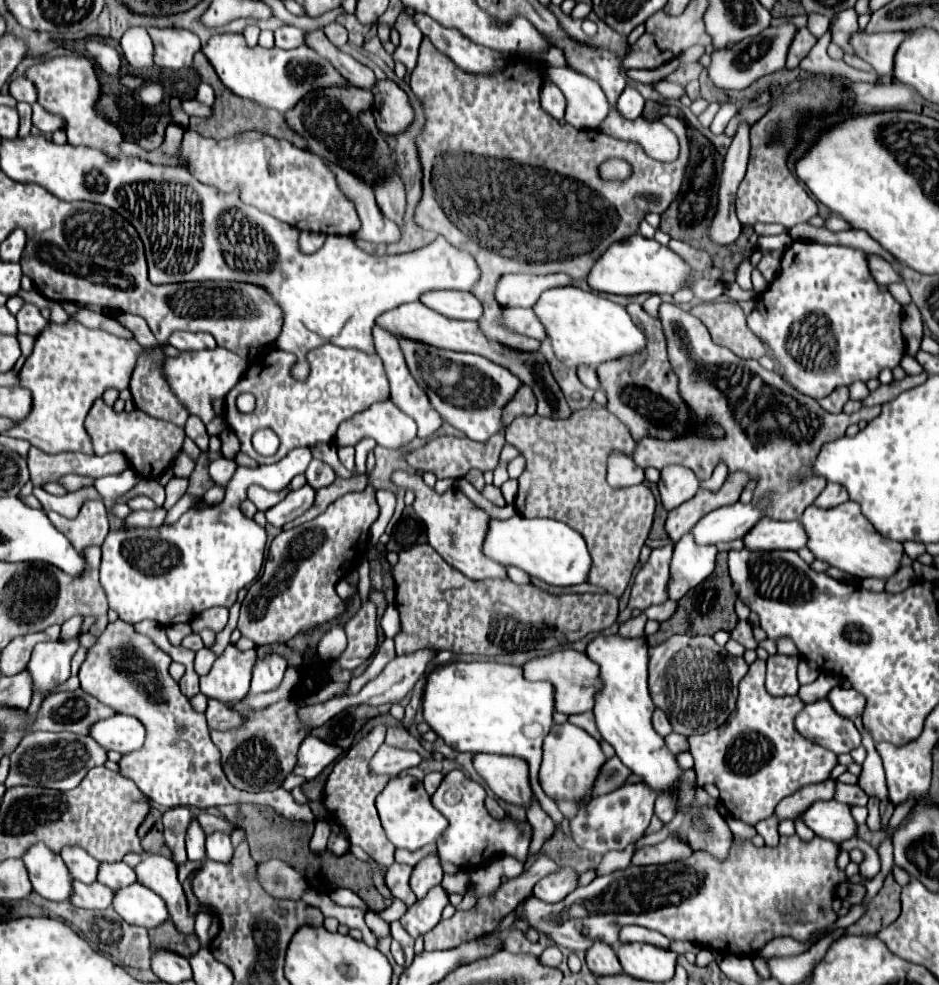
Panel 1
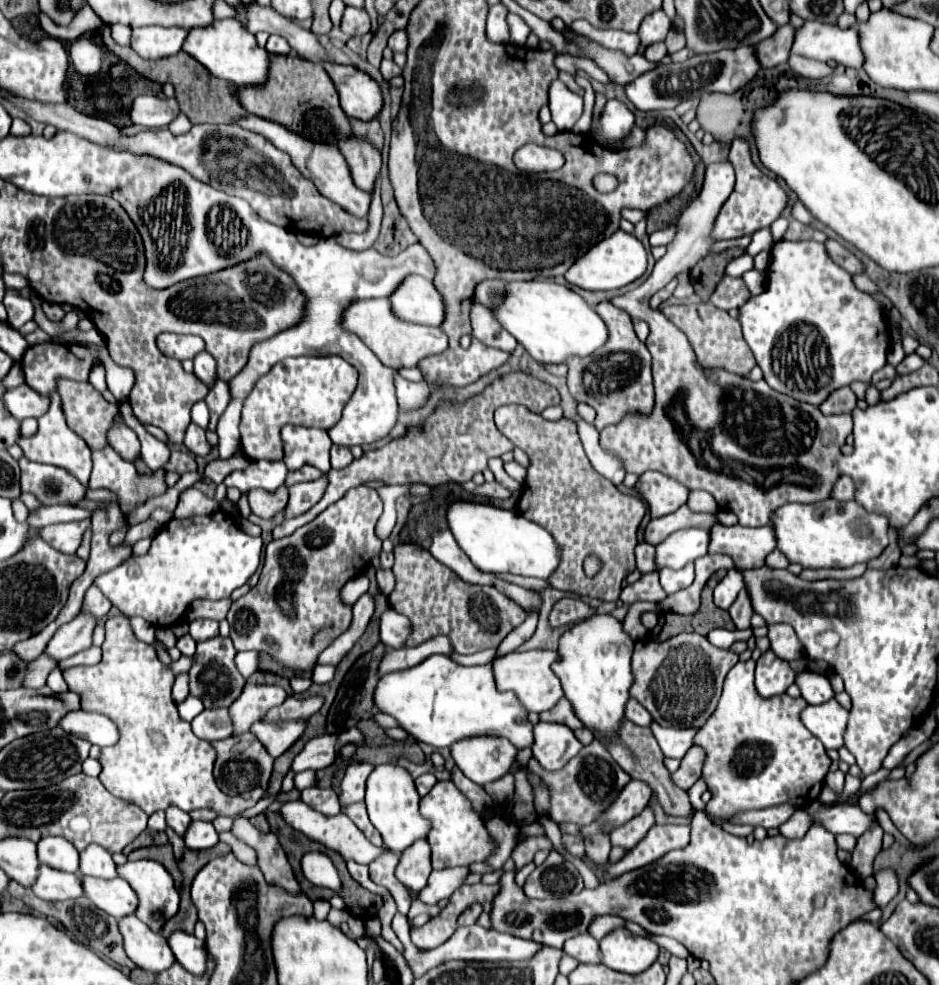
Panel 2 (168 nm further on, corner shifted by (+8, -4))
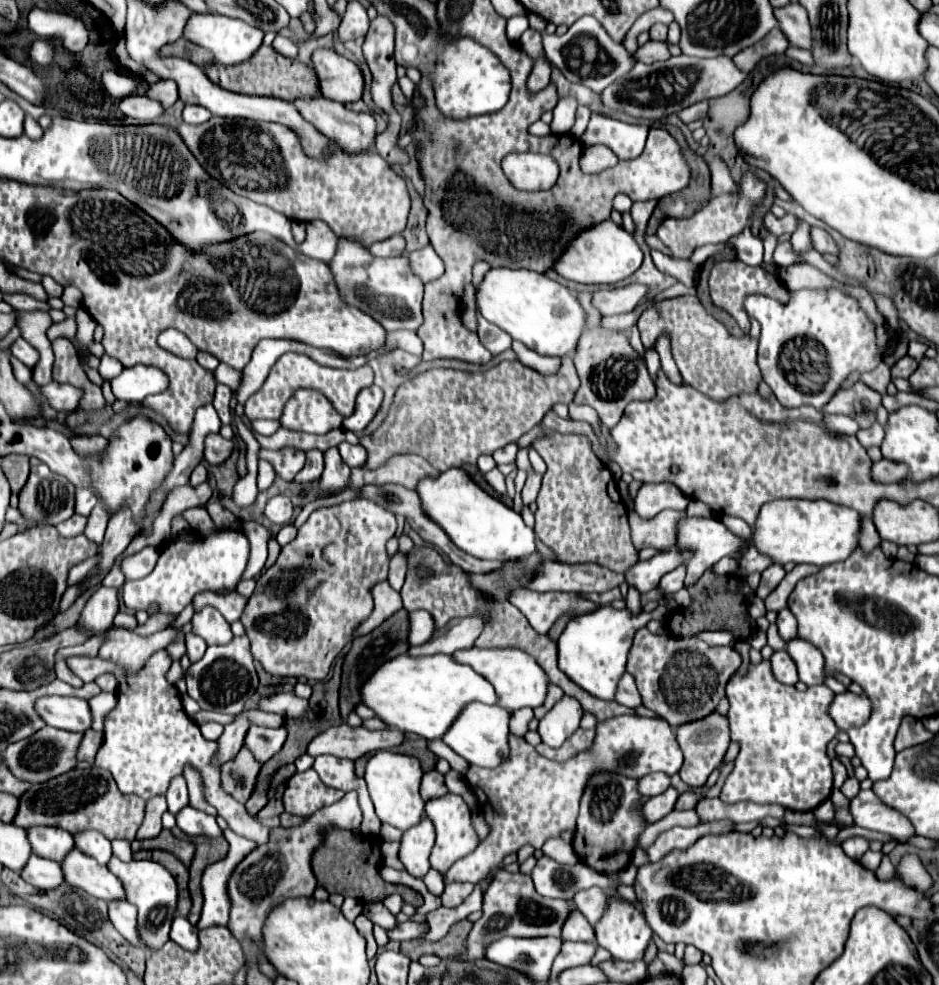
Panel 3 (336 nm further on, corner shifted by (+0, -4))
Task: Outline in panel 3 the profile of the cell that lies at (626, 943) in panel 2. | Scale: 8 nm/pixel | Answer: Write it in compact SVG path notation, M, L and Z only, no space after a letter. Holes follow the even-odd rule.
M625 899L609 901L603 919L595 925L595 933L597 943L617 961L643 961L653 939L653 931L641 909Z

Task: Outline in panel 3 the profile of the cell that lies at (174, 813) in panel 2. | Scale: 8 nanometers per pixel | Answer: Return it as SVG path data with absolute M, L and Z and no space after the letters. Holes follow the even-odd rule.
M175 777L173 785L169 785L167 793L167 805L173 815L177 815L181 809L189 805L189 795L187 795L187 783L183 777Z

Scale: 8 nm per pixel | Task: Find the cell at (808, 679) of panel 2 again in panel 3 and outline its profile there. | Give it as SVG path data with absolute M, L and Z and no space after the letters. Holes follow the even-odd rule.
M795 639L795 641L787 643L787 651L797 665L799 679L807 687L825 683L825 677L827 677L825 675L825 659L817 647L807 643L805 639Z

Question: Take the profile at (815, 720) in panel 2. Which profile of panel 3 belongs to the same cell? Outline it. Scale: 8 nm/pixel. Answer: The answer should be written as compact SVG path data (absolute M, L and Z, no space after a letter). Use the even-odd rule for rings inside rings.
M849 691L835 695L833 703L829 705L829 717L841 731L849 731L853 727L861 727L871 713L869 699L863 695L853 695Z

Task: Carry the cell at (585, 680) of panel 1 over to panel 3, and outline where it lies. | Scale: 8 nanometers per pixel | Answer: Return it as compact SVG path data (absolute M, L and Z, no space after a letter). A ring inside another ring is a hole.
M471 647L467 651L455 653L453 659L473 667L479 675L489 679L489 683L495 687L497 695L501 697L499 705L505 707L507 711L517 711L521 707L535 709L535 707L541 707L545 703L547 689L549 689L549 677L543 671L543 667L537 663L537 659L533 655L521 651L521 649L515 649L515 647L507 647L507 649L477 649L477 647Z

